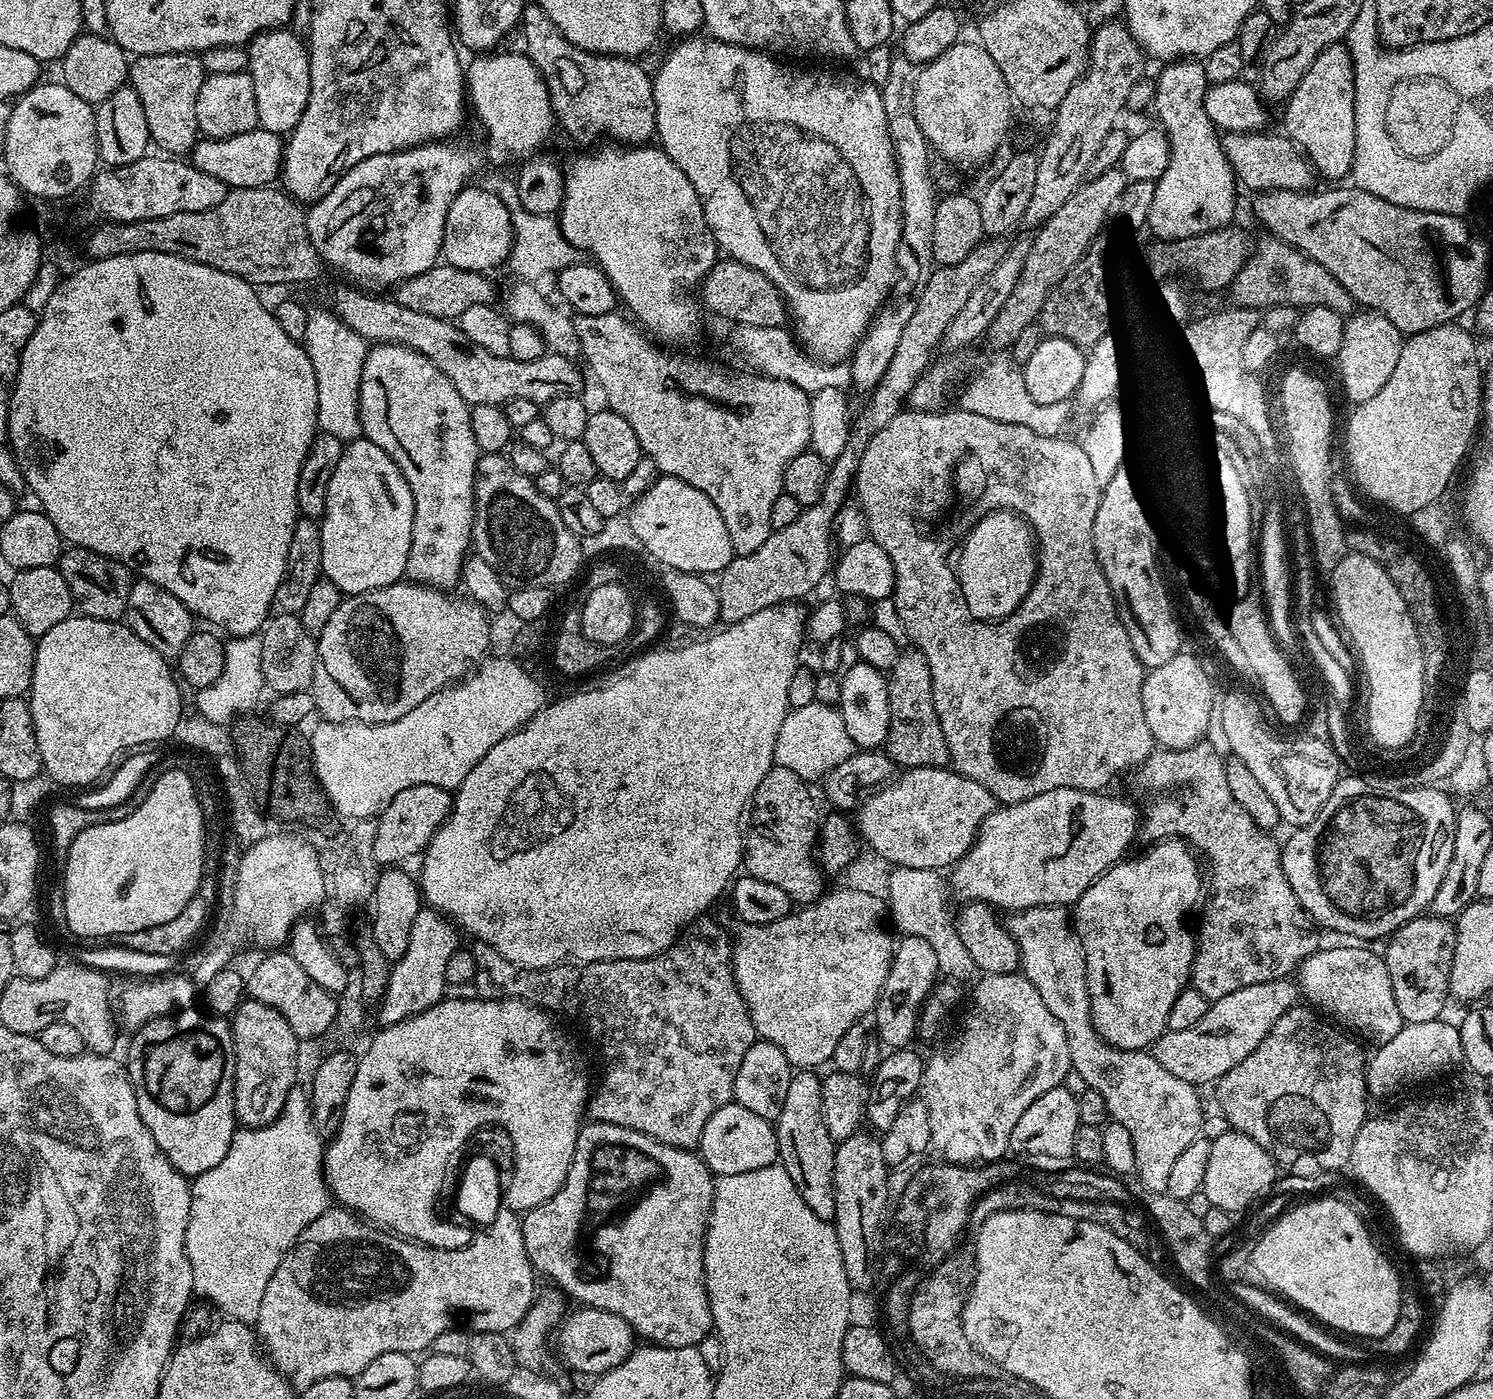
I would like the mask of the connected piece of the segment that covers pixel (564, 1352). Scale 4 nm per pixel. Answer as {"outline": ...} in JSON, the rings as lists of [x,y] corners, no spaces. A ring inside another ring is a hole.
{"outline":[[[583,1306],[569,1311],[560,1321],[560,1327],[554,1333],[554,1348],[560,1351],[560,1356],[576,1372],[581,1372],[587,1378],[601,1376],[604,1372],[614,1370],[614,1366],[622,1366],[626,1358],[636,1351],[638,1337],[626,1318],[618,1318],[618,1314],[610,1314],[606,1310],[586,1308]]]}

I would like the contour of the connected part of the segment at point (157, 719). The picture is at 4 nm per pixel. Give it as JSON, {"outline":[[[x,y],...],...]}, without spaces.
{"outline":[[[73,614],[67,616],[62,622],[58,622],[58,626],[46,630],[46,634],[39,636],[36,640],[36,657],[34,658],[32,684],[28,688],[26,699],[34,718],[34,734],[38,738],[38,754],[40,755],[40,763],[43,771],[46,773],[47,779],[52,782],[53,780],[57,780],[58,783],[65,784],[68,788],[80,790],[85,786],[95,785],[97,783],[95,780],[104,771],[103,776],[113,767],[114,761],[112,762],[112,759],[119,752],[124,754],[129,750],[139,749],[141,746],[155,745],[155,740],[164,740],[167,736],[168,738],[175,737],[176,727],[182,713],[182,705],[180,706],[181,685],[178,683],[173,669],[172,672],[168,669],[168,664],[169,661],[166,657],[158,654],[158,650],[154,650],[154,646],[146,646],[146,642],[142,642],[142,638],[138,638],[138,634],[134,634],[132,629],[124,622],[99,620],[98,618],[90,618],[83,614]]]}

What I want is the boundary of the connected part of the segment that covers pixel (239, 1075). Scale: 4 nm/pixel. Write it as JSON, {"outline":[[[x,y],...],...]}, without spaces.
{"outline":[[[246,998],[230,1017],[232,1041],[236,1065],[234,1066],[234,1110],[236,1119],[245,1128],[261,1128],[274,1122],[286,1106],[286,1098],[292,1088],[297,1087],[296,1071],[300,1068],[300,1047],[302,1041],[295,1036],[290,1023],[273,1006],[262,1001]]]}

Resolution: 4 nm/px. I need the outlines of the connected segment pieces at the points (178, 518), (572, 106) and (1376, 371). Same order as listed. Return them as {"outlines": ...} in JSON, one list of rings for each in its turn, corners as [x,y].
{"outlines":[[[[143,252],[142,254],[118,254],[110,258],[102,258],[91,262],[84,262],[77,272],[72,272],[61,279],[58,290],[46,302],[46,306],[38,313],[36,329],[30,334],[30,342],[26,342],[26,350],[22,350],[22,362],[16,375],[16,379],[10,388],[10,399],[8,401],[8,439],[16,460],[24,475],[24,483],[27,491],[36,495],[36,500],[44,515],[54,522],[56,529],[60,531],[61,537],[69,545],[86,550],[94,550],[98,554],[106,554],[106,558],[114,558],[122,562],[141,580],[149,580],[174,594],[178,602],[182,602],[191,610],[193,617],[209,620],[217,629],[225,628],[229,637],[251,636],[259,633],[264,628],[270,616],[270,610],[276,599],[278,582],[282,582],[286,570],[286,558],[290,550],[290,538],[294,534],[294,526],[298,519],[296,499],[298,498],[298,474],[302,470],[302,462],[310,450],[312,441],[318,435],[316,426],[316,415],[318,414],[318,382],[314,378],[314,366],[310,366],[310,358],[304,353],[303,343],[289,338],[278,326],[278,318],[271,307],[260,301],[260,296],[255,287],[248,281],[238,278],[229,272],[214,270],[205,264],[190,262],[186,258],[178,258],[174,254],[154,254]]],[[[536,2],[525,3],[518,32],[524,35],[523,51],[546,82],[555,123],[584,144],[580,146],[595,145],[601,138],[624,146],[644,146],[656,136],[652,76],[639,59],[603,56],[574,46]]],[[[1360,310],[1349,315],[1344,322],[1342,350],[1335,356],[1335,363],[1344,372],[1348,392],[1358,400],[1367,399],[1385,384],[1398,362],[1402,333],[1390,318],[1371,310]]]]}

